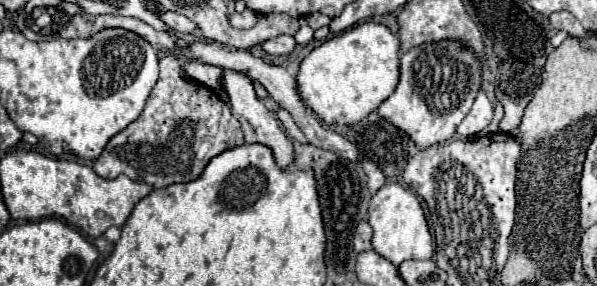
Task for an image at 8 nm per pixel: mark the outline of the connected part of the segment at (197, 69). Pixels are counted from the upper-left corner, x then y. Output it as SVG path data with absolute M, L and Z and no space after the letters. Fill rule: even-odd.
M186 60L184 70L186 70L186 74L188 74L190 78L194 78L196 82L212 88L214 92L220 90L224 68L214 66L214 64L206 64L206 62L202 62L202 60Z

